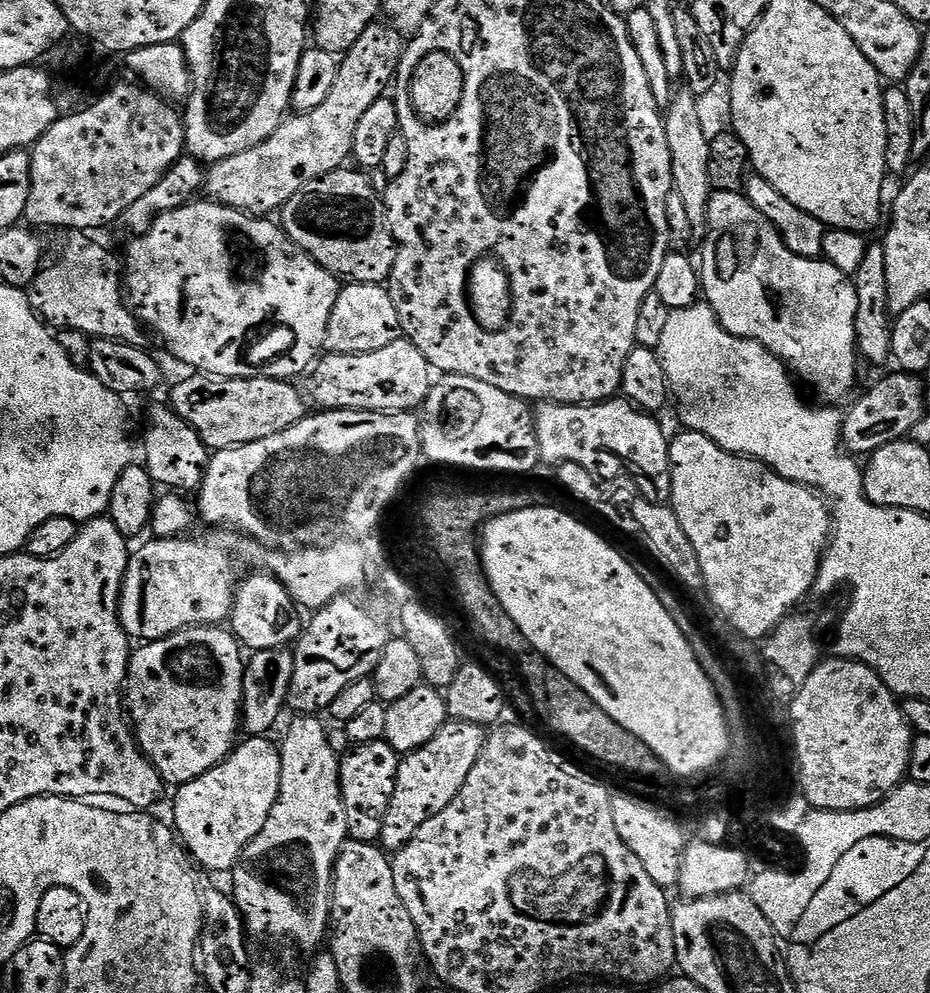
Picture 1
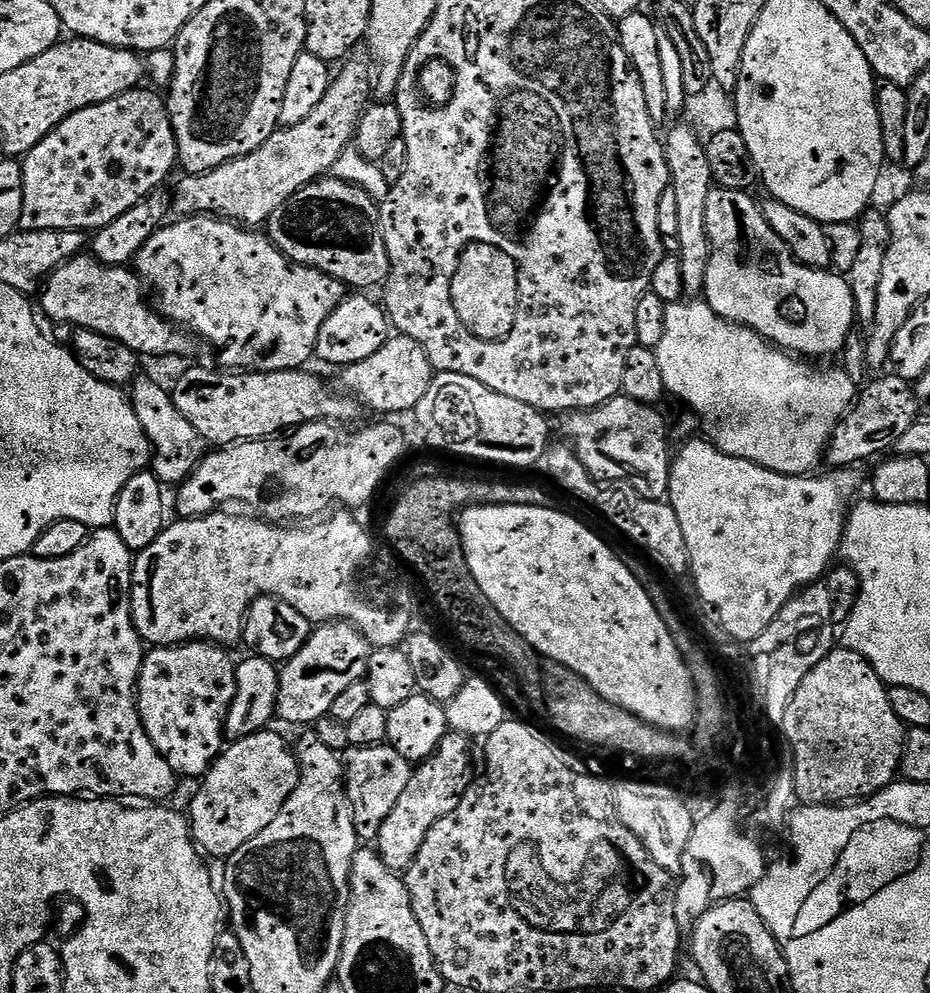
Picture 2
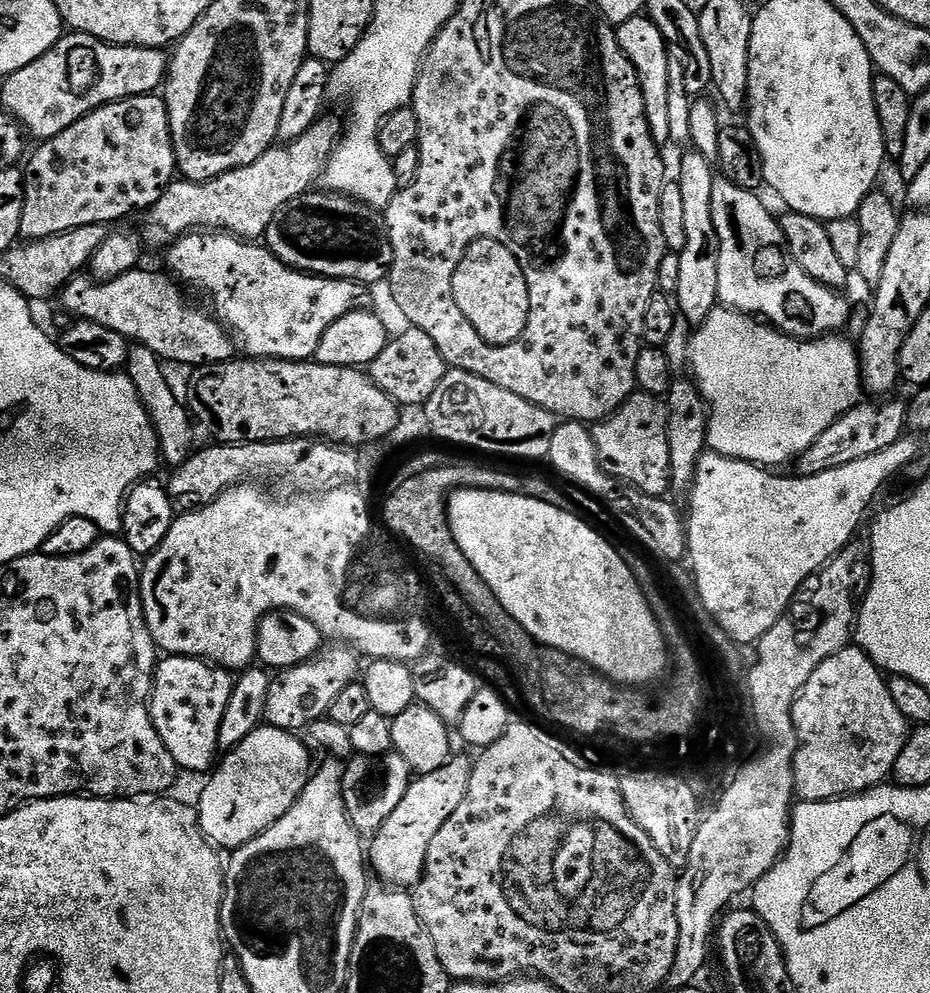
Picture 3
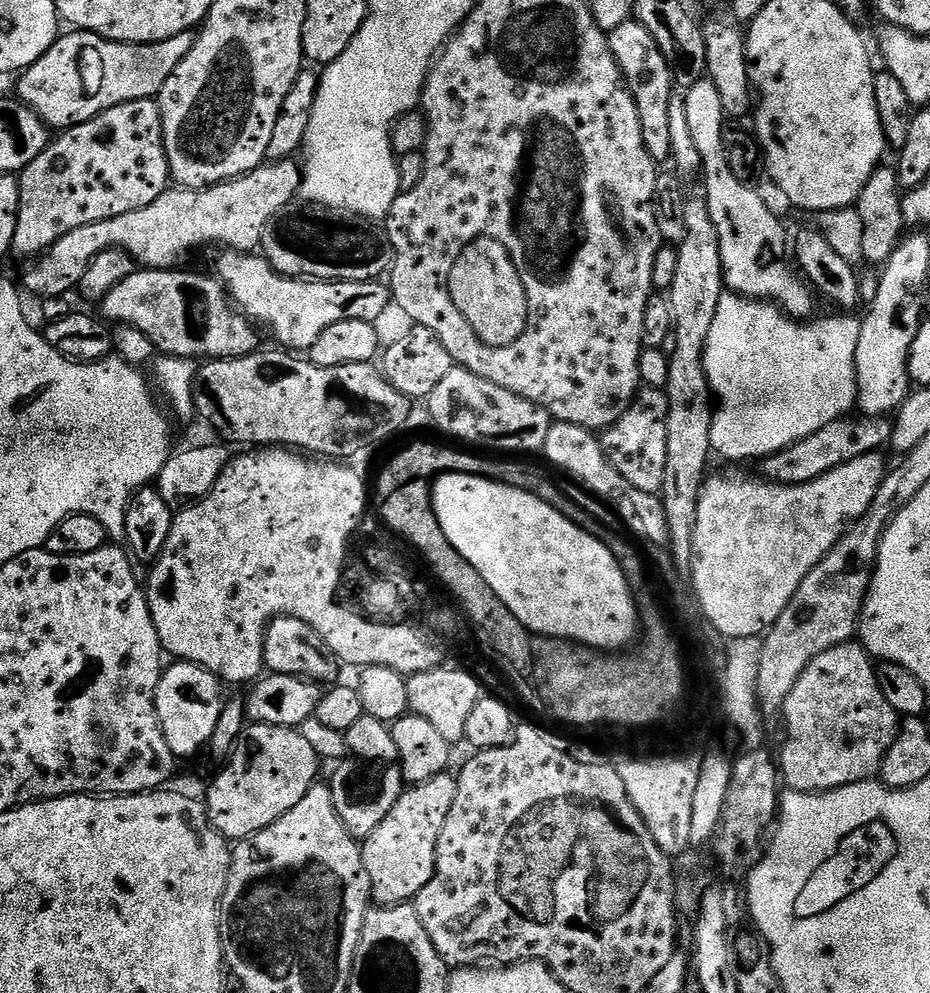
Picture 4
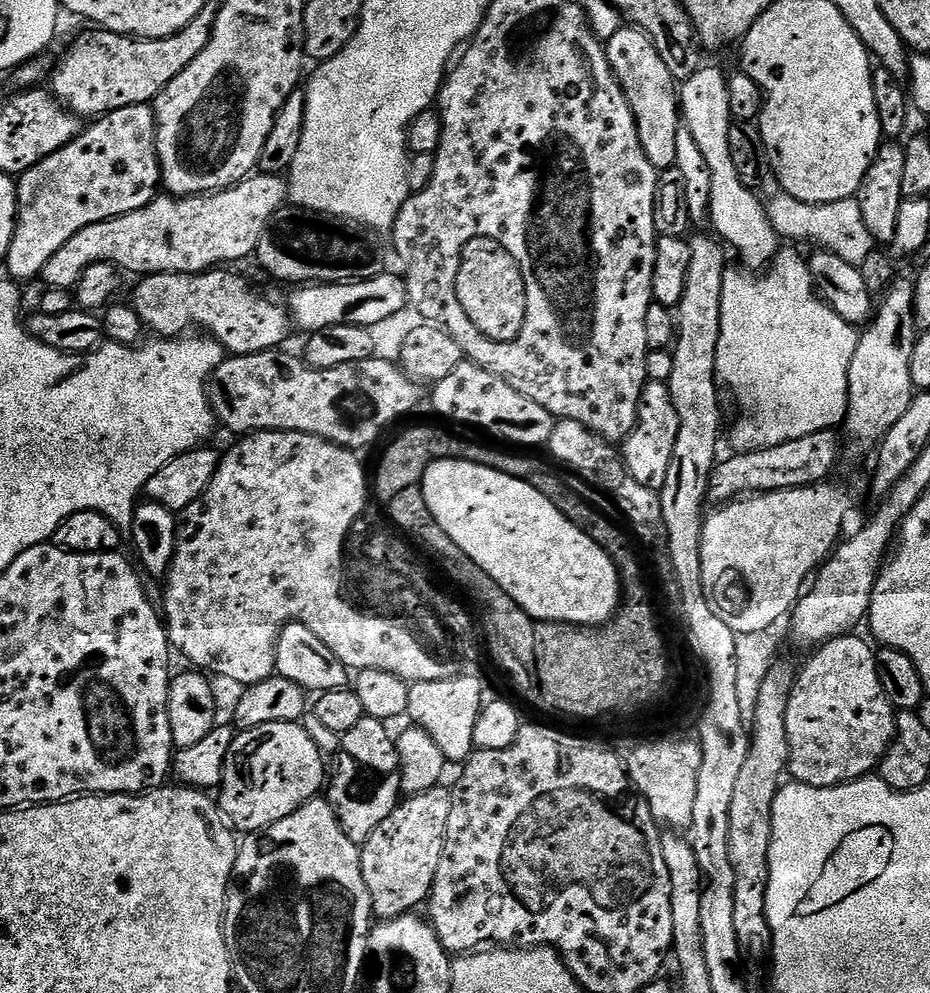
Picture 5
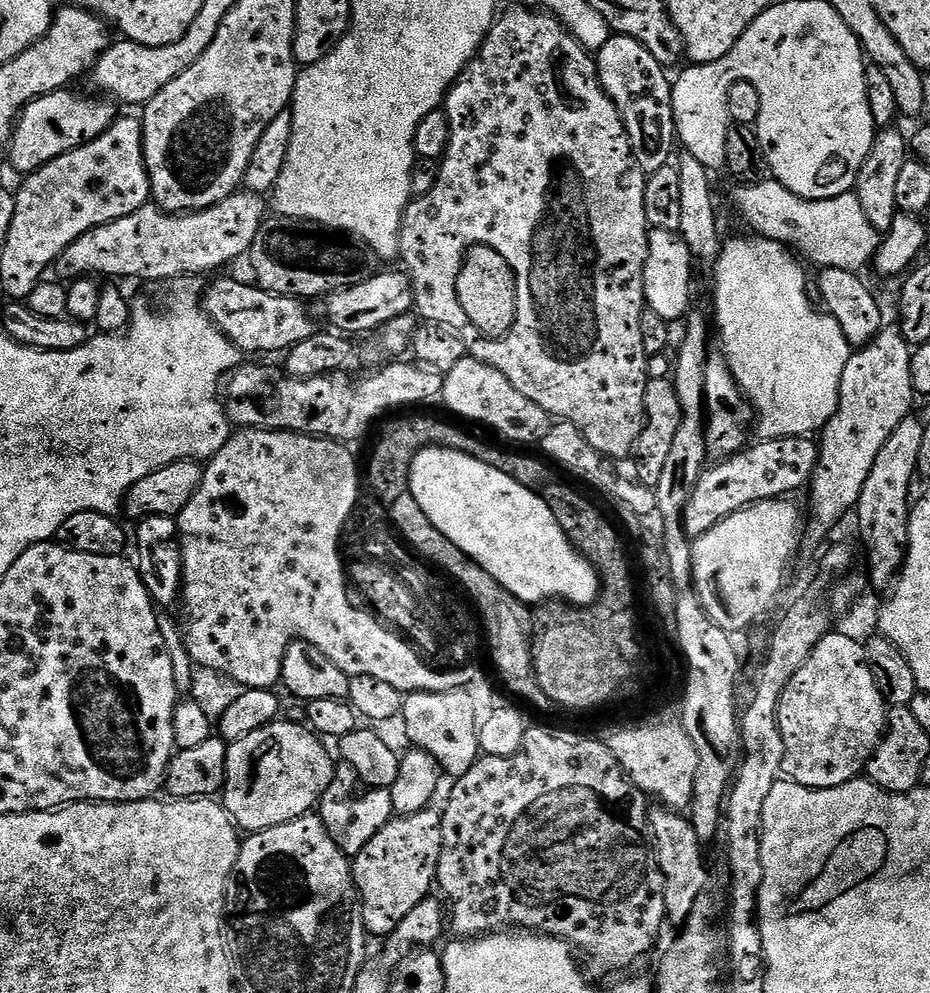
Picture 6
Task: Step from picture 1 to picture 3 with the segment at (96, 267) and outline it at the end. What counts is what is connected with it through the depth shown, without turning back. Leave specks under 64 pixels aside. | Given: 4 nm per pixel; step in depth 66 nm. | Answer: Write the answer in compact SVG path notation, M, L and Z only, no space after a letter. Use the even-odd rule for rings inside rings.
M144 271L127 272L113 280L99 282L93 280L88 274L76 276L64 286L64 291L60 293L59 307L76 320L98 322L98 326L106 326L106 330L114 330L114 334L122 334L127 341L154 350L154 354L169 365L170 363L188 364L189 369L200 368L203 364L224 364L237 355L237 345L228 329L209 313L208 317L198 305L191 304L184 297L185 289L171 275L163 271L162 273Z

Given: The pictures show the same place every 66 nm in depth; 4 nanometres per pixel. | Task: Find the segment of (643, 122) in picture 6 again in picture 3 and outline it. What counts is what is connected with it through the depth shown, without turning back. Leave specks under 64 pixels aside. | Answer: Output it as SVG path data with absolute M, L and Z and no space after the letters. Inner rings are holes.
M647 14L630 18L630 22L622 22L616 28L618 46L626 54L626 58L634 66L636 77L642 90L642 102L646 106L646 122L650 126L650 134L658 145L667 145L670 141L669 127L669 85L670 85L670 53L668 43L662 38L662 30Z

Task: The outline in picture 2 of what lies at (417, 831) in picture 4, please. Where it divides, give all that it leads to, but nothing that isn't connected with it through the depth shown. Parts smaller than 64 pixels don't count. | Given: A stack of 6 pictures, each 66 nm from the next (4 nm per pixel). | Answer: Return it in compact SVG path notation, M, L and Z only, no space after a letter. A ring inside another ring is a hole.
M449 731L442 738L436 753L419 761L410 782L406 782L406 790L402 790L398 804L394 810L390 810L386 822L382 822L382 830L374 841L382 862L386 862L386 866L395 872L403 873L411 866L426 834L430 832L430 826L458 806L462 794L468 789L470 773L473 771L472 744L473 741L461 732Z

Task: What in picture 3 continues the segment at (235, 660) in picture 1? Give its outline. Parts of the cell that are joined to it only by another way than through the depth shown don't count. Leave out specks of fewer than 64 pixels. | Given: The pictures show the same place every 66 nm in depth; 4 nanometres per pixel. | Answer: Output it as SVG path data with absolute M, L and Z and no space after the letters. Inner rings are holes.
M165 655L157 663L148 709L154 730L158 730L158 738L170 750L177 769L207 773L213 767L220 748L218 730L222 726L222 714L226 714L226 702L230 702L233 683L229 669L194 656Z

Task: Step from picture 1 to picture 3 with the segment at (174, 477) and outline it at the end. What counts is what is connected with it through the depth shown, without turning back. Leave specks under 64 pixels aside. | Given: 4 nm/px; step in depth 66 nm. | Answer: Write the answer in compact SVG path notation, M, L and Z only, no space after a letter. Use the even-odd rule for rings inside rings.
M133 343L128 350L128 363L126 365L126 375L134 382L134 390L138 390L138 398L150 418L150 422L156 431L156 437L160 443L160 454L165 465L179 466L188 461L189 456L194 451L192 445L192 424L193 417L187 407L176 397L176 392L172 389L172 384L168 381L168 376L164 373L165 365L160 357L154 354L146 346Z

